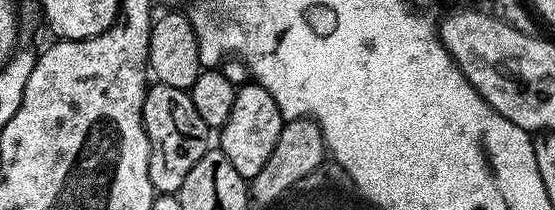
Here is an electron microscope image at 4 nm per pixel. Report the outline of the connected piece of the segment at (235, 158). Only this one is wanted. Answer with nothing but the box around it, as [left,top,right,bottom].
[217,84,285,180]

